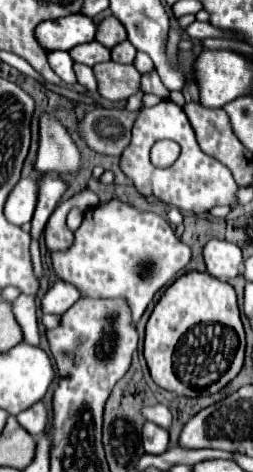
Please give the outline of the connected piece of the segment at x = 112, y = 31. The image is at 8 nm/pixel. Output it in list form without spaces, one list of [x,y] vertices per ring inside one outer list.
[[[105,17],[99,25],[97,25],[97,39],[99,43],[103,43],[105,47],[113,47],[121,41],[127,39],[127,33],[125,33],[125,27],[115,19],[115,17]]]

